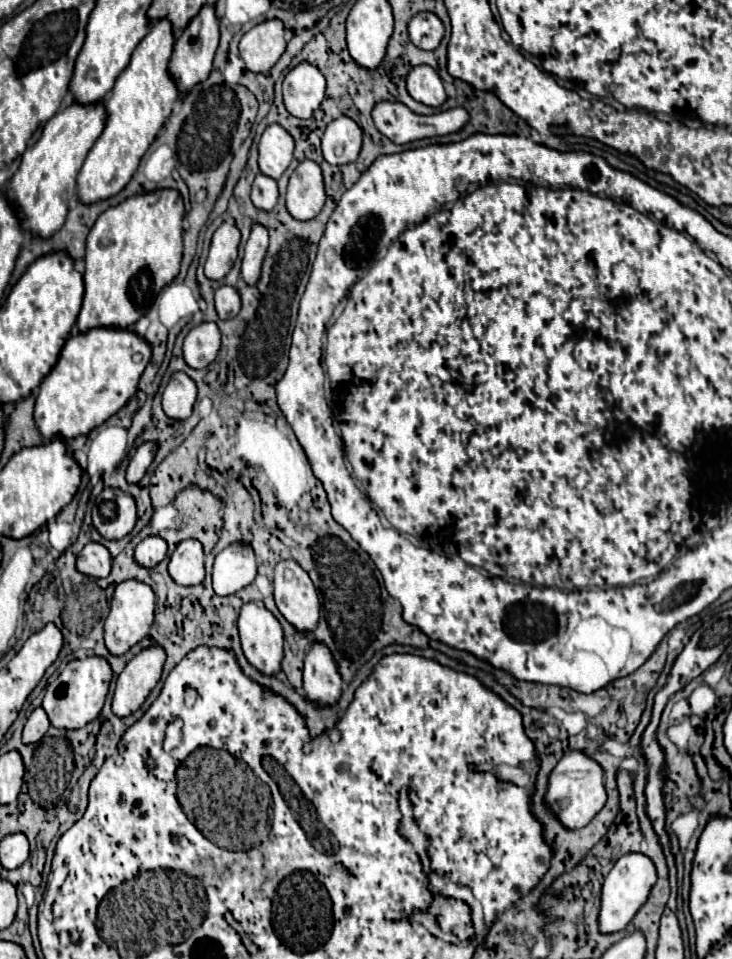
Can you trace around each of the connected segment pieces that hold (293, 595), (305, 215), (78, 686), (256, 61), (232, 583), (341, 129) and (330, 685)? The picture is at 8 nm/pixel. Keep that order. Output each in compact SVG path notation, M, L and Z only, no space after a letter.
M293 560L275 566L275 604L285 620L301 634L313 632L319 622L319 596L307 572Z
M303 160L289 178L287 210L299 222L313 220L325 204L325 188L321 168L313 160Z
M91 656L85 660L69 662L65 670L57 676L57 680L47 686L47 692L43 698L43 710L47 712L51 726L65 728L65 730L77 730L93 722L103 708L111 678L113 678L113 672L105 658Z
M265 20L245 32L239 42L239 54L247 70L267 74L287 48L283 34L285 28L281 20Z
M231 544L215 556L213 590L217 596L237 594L257 576L253 550L245 544Z
M341 116L333 120L321 138L323 158L329 164L355 162L361 150L361 136L361 128L351 118Z
M315 642L305 656L303 694L309 702L333 706L341 698L341 676L327 646Z

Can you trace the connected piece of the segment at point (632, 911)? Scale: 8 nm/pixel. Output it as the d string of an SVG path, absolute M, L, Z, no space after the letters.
M627 854L619 858L609 872L609 876L603 882L603 894L601 894L601 910L599 910L599 930L601 934L613 934L619 930L625 930L625 926L631 922L631 918L637 914L637 910L645 904L653 884L657 880L653 862L643 854Z

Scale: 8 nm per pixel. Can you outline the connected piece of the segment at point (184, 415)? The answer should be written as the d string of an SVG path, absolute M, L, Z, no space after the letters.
M177 372L171 376L163 392L163 410L169 418L183 422L191 416L195 398L197 398L195 382L187 374Z

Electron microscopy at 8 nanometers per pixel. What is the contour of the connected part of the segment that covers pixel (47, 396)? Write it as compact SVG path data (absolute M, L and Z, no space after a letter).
M91 328L89 332L71 334L51 368L51 372L43 378L37 390L37 404L35 404L35 422L45 440L61 434L63 438L75 438L81 434L89 434L95 426L103 424L107 418L117 414L137 392L139 378L147 364L151 362L153 346L139 336L137 332L123 330L123 328Z

